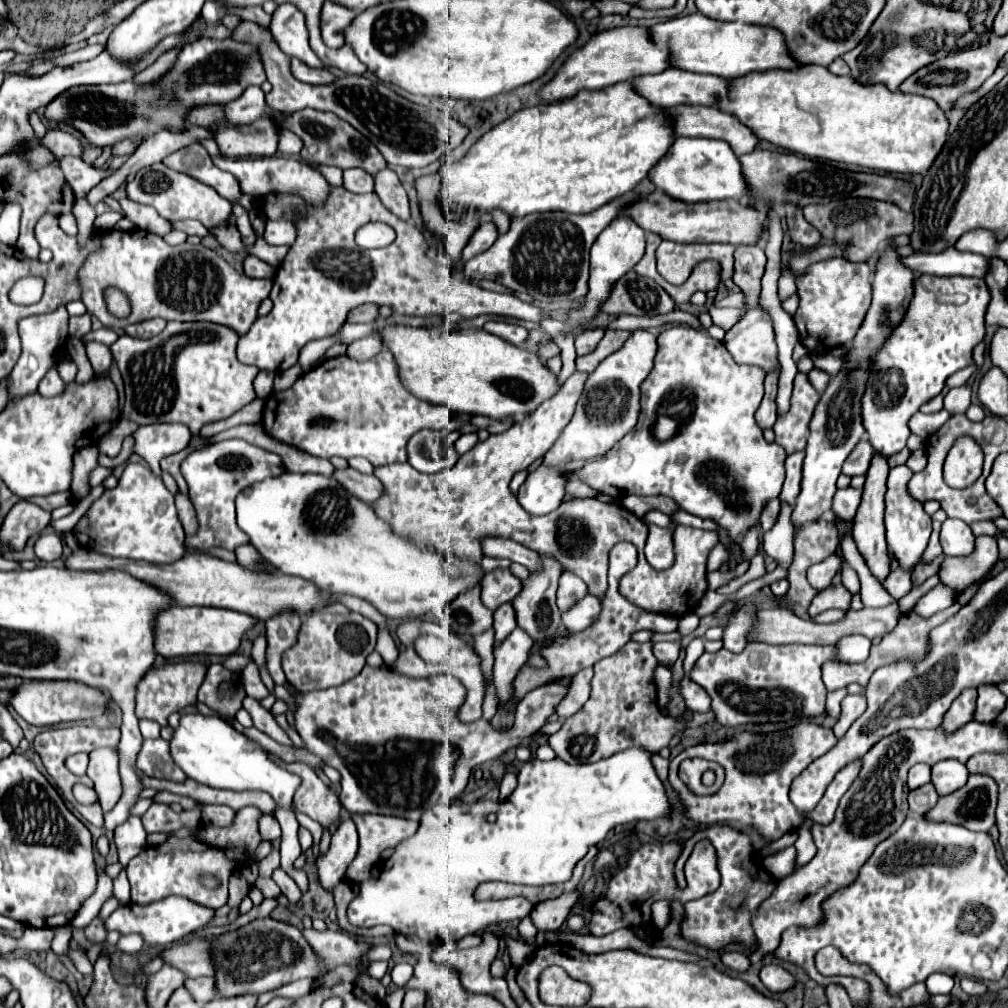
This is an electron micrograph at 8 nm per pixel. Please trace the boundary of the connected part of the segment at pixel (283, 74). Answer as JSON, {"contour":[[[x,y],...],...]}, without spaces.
{"contour":[[[240,20],[232,34],[234,40],[248,40],[258,46],[268,82],[272,84],[272,92],[266,94],[266,104],[278,112],[296,112],[302,108],[316,108],[324,112],[334,112],[342,120],[348,120],[356,130],[360,130],[384,156],[388,166],[406,166],[406,168],[424,168],[444,154],[450,154],[462,140],[468,136],[468,128],[454,120],[448,112],[426,108],[412,104],[410,100],[392,92],[386,84],[376,78],[366,76],[344,76],[326,86],[312,86],[300,82],[290,72],[288,56],[276,46],[268,28],[260,28],[260,24],[252,24],[250,20]]]}

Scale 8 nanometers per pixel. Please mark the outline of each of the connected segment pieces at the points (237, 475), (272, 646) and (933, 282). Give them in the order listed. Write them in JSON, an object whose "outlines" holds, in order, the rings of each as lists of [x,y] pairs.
{"outlines":[[[[222,440],[206,450],[192,452],[180,464],[180,472],[190,486],[190,500],[192,501],[198,524],[198,534],[186,538],[186,550],[208,550],[212,546],[222,546],[226,550],[234,550],[240,544],[248,544],[248,536],[236,526],[236,510],[234,498],[246,486],[260,482],[268,476],[280,476],[284,472],[282,458],[272,454],[260,446],[254,446],[246,440]]],[[[280,612],[280,616],[274,616],[268,620],[268,672],[274,676],[276,684],[286,684],[286,676],[282,670],[282,654],[292,644],[296,644],[300,630],[300,616],[296,612]]],[[[922,274],[914,280],[910,308],[878,352],[862,398],[864,428],[875,450],[887,457],[900,452],[910,436],[910,416],[944,390],[948,376],[974,364],[972,350],[984,338],[986,306],[988,288],[982,278]]]]}

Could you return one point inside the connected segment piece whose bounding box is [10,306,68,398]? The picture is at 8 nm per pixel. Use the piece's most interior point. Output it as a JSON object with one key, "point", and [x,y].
{"point":[41,336]}

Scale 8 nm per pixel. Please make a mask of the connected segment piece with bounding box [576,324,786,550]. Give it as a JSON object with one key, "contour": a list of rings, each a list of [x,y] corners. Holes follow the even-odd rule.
{"contour":[[[680,324],[664,330],[658,336],[658,354],[654,368],[642,384],[642,412],[636,428],[602,458],[586,462],[586,466],[576,472],[578,478],[614,498],[622,498],[622,494],[668,496],[676,500],[682,510],[700,518],[714,520],[722,530],[728,532],[732,540],[730,548],[736,550],[740,536],[748,528],[758,526],[764,504],[770,498],[776,498],[784,484],[786,452],[776,442],[766,442],[762,430],[754,420],[754,412],[758,410],[764,396],[764,376],[766,374],[762,368],[736,364],[724,344],[710,338],[706,332]],[[674,406],[676,410],[692,410],[692,416],[672,438],[658,440],[654,436],[658,410],[674,410]]]}

